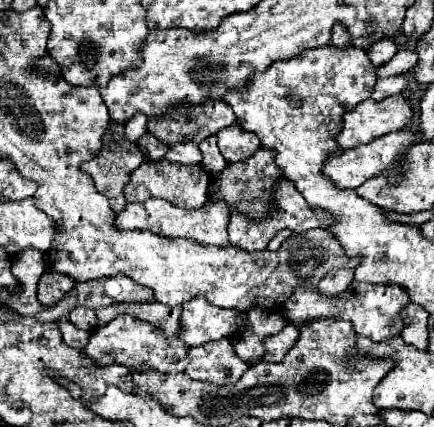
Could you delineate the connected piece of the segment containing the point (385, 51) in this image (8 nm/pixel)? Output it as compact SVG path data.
M391 39L375 41L375 43L369 47L369 51L367 51L367 55L369 55L369 59L373 61L375 67L383 65L383 63L385 63L387 59L391 59L395 53L397 53L397 45L393 45Z

